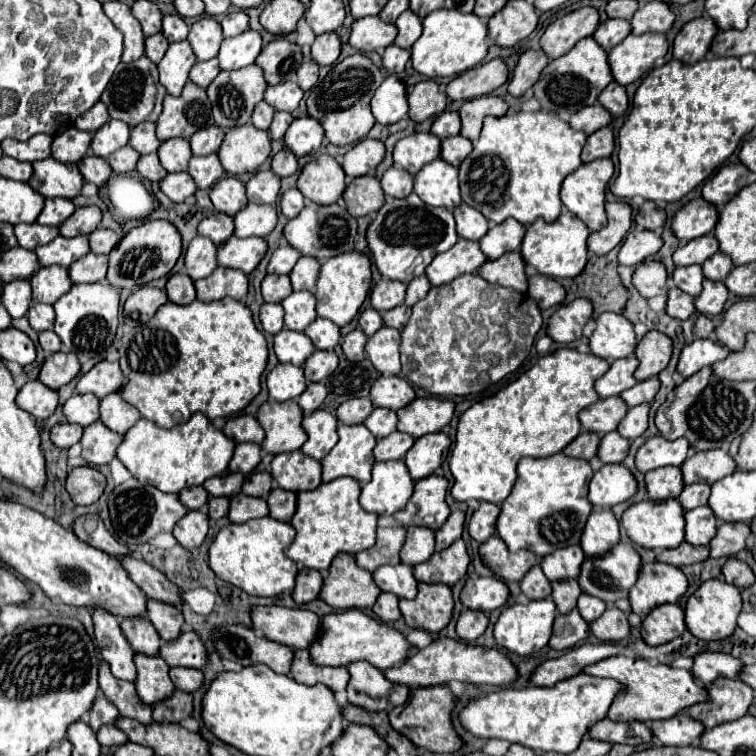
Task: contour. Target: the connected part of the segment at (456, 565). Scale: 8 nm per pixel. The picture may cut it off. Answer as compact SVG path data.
M457 539L447 549L433 553L427 563L419 563L413 567L415 579L423 583L445 583L453 587L459 579L465 577L469 567L469 555L463 539Z

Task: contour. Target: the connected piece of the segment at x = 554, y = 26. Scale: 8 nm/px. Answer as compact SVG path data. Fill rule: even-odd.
M581 7L555 19L541 37L541 49L549 59L557 59L571 51L577 41L591 37L599 25L599 13L595 7Z

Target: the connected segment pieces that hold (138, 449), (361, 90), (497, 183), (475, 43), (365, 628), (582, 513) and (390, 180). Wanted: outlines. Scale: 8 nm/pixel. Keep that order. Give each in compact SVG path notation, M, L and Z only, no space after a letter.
M195 413L187 423L173 429L163 429L147 419L137 421L125 433L123 443L117 449L117 459L141 483L153 485L165 493L179 493L185 487L203 485L207 479L227 471L233 449L235 441L215 429L203 413Z
M355 53L335 63L331 71L325 75L325 79L311 89L307 99L309 115L323 125L325 137L333 145L349 145L367 137L367 133L375 125L375 117L371 115L369 101L381 81L383 81L383 75L379 67L375 67L375 63L367 55Z
M519 111L515 115L487 117L481 137L473 143L473 151L459 167L463 203L481 211L491 223L503 223L509 217L517 219L523 225L531 225L535 223L535 219L545 219L547 223L553 223L563 209L563 203L559 199L561 183L581 165L581 151L585 147L585 141L587 135L583 131L575 131L569 123L545 111Z
M439 9L423 19L423 35L411 49L413 69L425 77L459 75L479 65L487 55L487 25L473 13L459 13L455 9Z
M347 609L341 613L329 613L323 615L323 631L319 631L319 639L311 643L309 655L313 663L325 665L325 667L345 667L353 661L369 661L373 667L385 671L407 657L409 641L395 631L393 627L375 621L373 617L365 615L359 609Z
M563 453L545 459L521 459L517 465L515 487L503 501L497 517L497 533L509 551L529 549L545 557L557 549L579 543L585 521L593 509L587 499L587 485L591 477L593 471L589 461L573 459Z
M391 167L381 177L381 187L389 197L407 197L413 191L413 175L401 167Z

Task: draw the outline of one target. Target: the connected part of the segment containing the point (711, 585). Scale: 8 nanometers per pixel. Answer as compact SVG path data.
M709 579L707 583L701 583L699 589L687 599L685 625L701 641L719 641L735 631L739 613L741 613L741 591L725 581Z

